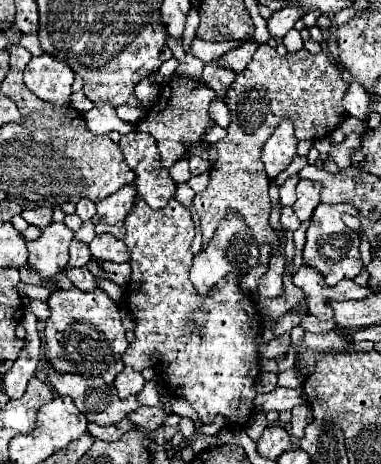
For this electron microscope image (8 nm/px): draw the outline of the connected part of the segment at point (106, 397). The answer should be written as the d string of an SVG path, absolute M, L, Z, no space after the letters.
M48 370L48 378L58 394L70 396L78 410L88 418L88 422L96 422L102 426L116 424L136 408L140 408L138 396L118 400L114 386L104 384L102 378L84 378L74 374L58 374Z

